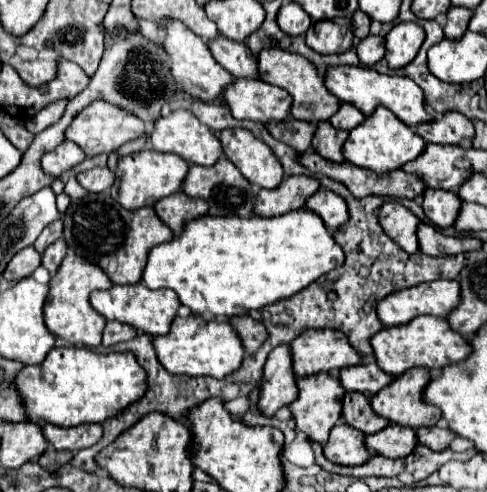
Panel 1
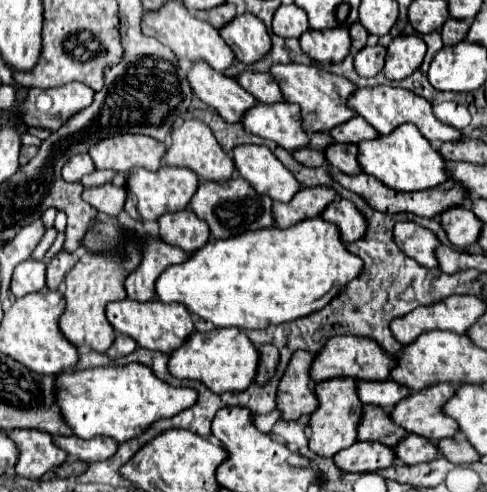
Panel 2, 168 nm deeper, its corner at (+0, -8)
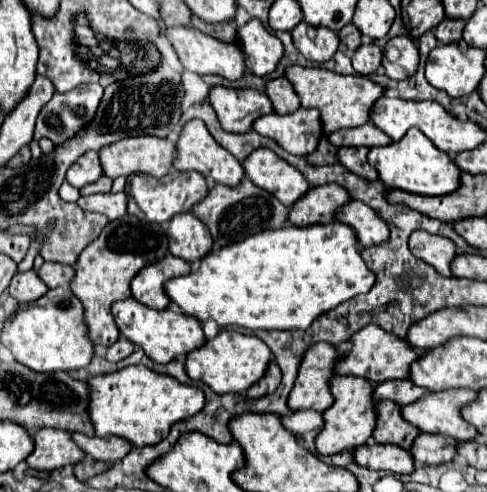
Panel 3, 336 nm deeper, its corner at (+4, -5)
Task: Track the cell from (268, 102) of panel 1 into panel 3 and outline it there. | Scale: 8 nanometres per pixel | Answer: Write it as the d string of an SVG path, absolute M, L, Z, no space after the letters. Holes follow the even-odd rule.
M298 109L290 115L264 115L254 123L254 131L274 139L288 153L306 157L308 153L316 151L322 137L320 111Z

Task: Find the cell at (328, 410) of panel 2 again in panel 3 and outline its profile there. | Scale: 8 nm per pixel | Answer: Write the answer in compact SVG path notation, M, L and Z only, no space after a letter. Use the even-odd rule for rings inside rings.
M336 375L332 381L332 395L334 395L334 405L324 411L324 429L316 437L316 449L320 455L336 455L352 447L364 445L376 425L376 401L374 401L374 385L366 381L364 377L344 377Z

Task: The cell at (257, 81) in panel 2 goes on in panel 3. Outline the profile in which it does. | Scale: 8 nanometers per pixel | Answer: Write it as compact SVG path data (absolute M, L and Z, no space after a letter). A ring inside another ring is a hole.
M274 79L266 87L266 95L270 97L276 113L286 115L300 109L300 99L296 97L296 91L292 89L292 83L288 79Z

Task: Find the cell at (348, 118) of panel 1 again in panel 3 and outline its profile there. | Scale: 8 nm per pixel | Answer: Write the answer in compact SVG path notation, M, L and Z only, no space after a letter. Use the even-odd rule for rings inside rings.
M366 123L356 129L340 129L328 135L328 141L336 147L378 147L388 145L392 139L388 139L374 123Z

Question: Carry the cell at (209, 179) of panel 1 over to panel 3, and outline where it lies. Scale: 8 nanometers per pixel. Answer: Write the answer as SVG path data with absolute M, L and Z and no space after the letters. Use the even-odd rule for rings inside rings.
M244 177L238 187L214 185L208 197L198 205L194 205L192 213L208 227L214 239L214 249L238 243L244 237L266 231L266 229L280 229L288 221L288 207L282 205L272 193L256 187L248 177Z

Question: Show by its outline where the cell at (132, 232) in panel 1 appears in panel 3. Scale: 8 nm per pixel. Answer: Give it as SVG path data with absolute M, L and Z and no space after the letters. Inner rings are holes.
M168 253L162 261L156 261L154 265L144 267L132 279L132 295L136 301L144 303L146 307L152 307L158 311L168 309L170 299L164 293L164 283L170 281L172 277L180 277L188 273L190 273L190 263Z

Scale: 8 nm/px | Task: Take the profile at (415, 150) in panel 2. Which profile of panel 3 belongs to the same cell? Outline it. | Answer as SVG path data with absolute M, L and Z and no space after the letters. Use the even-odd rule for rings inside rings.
M410 129L400 141L384 145L384 147L372 147L368 153L368 163L378 171L380 181L390 189L400 189L416 195L448 195L454 193L460 187L460 167L440 149L424 137L418 129Z

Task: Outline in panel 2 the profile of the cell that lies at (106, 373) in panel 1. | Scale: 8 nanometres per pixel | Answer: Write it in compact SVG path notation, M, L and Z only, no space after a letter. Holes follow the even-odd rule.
M138 362L60 372L54 378L54 386L62 418L78 438L86 440L94 436L110 436L116 442L126 442L142 434L154 420L170 418L196 402L196 392L192 388L174 388L156 378L148 366Z

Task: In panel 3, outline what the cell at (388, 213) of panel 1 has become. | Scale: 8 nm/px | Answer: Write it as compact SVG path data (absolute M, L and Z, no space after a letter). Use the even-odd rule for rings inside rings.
M414 231L410 235L410 251L414 257L432 265L440 275L450 277L450 263L456 257L456 245L440 235L430 235L426 231Z

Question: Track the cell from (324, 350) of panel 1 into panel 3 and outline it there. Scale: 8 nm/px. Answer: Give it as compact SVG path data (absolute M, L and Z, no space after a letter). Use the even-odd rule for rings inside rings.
M366 325L352 337L352 351L346 353L338 365L336 373L338 375L356 375L364 377L370 383L384 383L390 379L406 379L410 377L410 365L420 357L420 353L414 351L414 347L400 337L392 337L392 333L376 327L376 325Z

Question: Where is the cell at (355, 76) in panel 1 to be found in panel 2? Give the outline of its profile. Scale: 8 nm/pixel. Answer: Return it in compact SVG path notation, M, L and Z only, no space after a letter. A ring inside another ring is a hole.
M374 86L374 88L356 88L356 92L348 98L348 108L356 110L370 126L376 128L378 134L390 134L398 124L412 122L424 138L428 138L432 144L436 142L448 142L458 140L460 132L448 124L442 124L432 114L432 104L414 92L408 92L406 88L392 88L392 86Z

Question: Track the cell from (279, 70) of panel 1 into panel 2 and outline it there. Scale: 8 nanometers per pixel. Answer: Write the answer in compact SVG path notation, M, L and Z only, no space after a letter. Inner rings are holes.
M274 64L270 68L270 74L278 82L282 96L286 102L296 102L302 108L302 120L304 120L304 130L306 132L328 132L338 124L348 122L350 118L356 116L354 110L346 106L348 96L356 90L352 82L348 82L342 76L330 74L320 70L318 66L302 66L302 64Z

